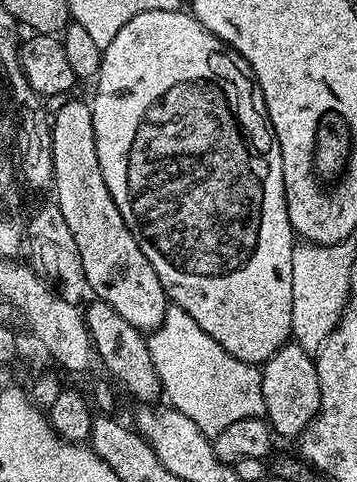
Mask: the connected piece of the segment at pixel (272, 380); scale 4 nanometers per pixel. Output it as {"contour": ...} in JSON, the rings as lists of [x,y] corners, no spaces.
{"contour":[[[291,340],[266,362],[261,363],[264,417],[279,439],[297,439],[306,430],[320,408],[320,380],[316,376],[314,358],[305,345]]]}

